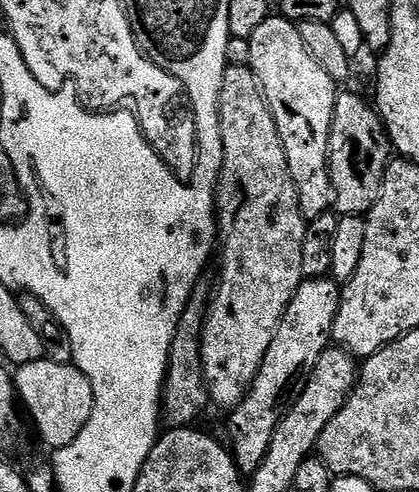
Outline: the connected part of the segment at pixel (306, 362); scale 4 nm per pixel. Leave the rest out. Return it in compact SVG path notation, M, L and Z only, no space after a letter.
M330 277L304 278L303 284L300 285L293 297L293 301L289 301L289 305L285 309L283 319L275 331L273 345L269 345L269 353L265 353L265 361L261 361L261 369L257 373L253 385L247 390L247 396L230 412L231 420L227 423L228 429L231 430L229 450L244 476L254 475L263 466L268 453L271 451L271 442L275 436L275 431L279 428L279 422L283 420L285 409L290 408L301 384L317 365L321 353L327 350L332 342L331 330L333 329L333 321L337 317L340 294L340 284Z

